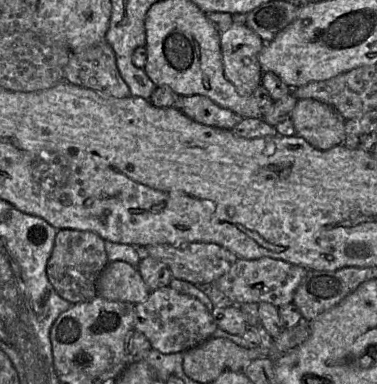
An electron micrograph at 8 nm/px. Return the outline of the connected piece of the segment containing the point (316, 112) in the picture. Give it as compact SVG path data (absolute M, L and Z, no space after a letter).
M299 99L290 114L296 135L325 151L343 144L345 119L331 106L315 99Z

